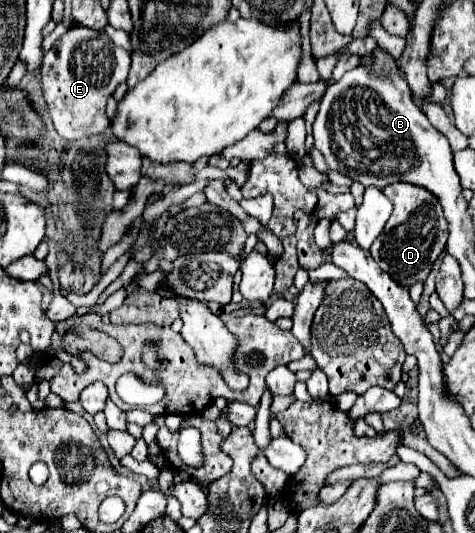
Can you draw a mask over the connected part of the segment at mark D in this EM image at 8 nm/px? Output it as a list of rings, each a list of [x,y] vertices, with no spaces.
[[[392,183],[382,189],[382,193],[392,201],[394,211],[380,233],[380,237],[372,243],[370,253],[372,259],[388,271],[388,275],[402,287],[412,287],[418,281],[426,281],[432,271],[434,261],[446,249],[448,223],[442,215],[442,207],[432,193],[420,189],[410,183]]]

